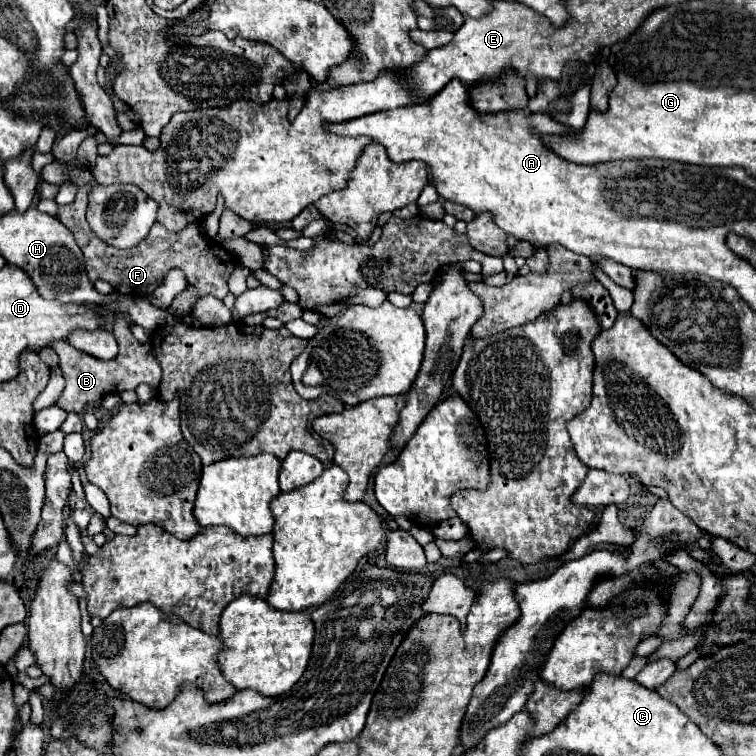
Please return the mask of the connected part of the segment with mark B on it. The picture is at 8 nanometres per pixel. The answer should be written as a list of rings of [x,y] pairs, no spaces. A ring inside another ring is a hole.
[[[124,316],[114,318],[112,332],[114,332],[114,338],[118,340],[118,348],[120,348],[118,356],[112,360],[98,360],[90,354],[76,350],[74,346],[70,346],[62,340],[50,344],[50,348],[60,356],[60,368],[62,368],[64,380],[66,380],[66,388],[64,388],[62,396],[58,398],[58,406],[62,406],[66,412],[74,410],[76,414],[82,414],[86,404],[94,404],[94,402],[102,400],[106,394],[120,394],[124,390],[134,390],[142,382],[146,382],[150,386],[160,384],[162,368],[154,356],[152,344],[138,342]]]

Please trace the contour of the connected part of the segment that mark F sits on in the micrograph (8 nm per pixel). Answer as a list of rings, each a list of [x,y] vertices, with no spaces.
[[[80,186],[76,192],[76,200],[68,206],[60,206],[58,218],[60,222],[72,230],[78,246],[86,258],[86,270],[90,280],[102,278],[112,284],[112,288],[126,296],[152,296],[152,292],[162,284],[164,276],[172,268],[180,268],[186,274],[186,282],[198,290],[198,296],[212,294],[216,298],[224,298],[228,294],[228,278],[234,272],[238,260],[234,254],[224,250],[220,244],[214,244],[212,238],[200,232],[198,226],[188,226],[178,234],[170,234],[160,222],[156,222],[150,234],[130,250],[118,250],[106,242],[102,242],[86,222],[86,206],[88,206],[88,186]]]

